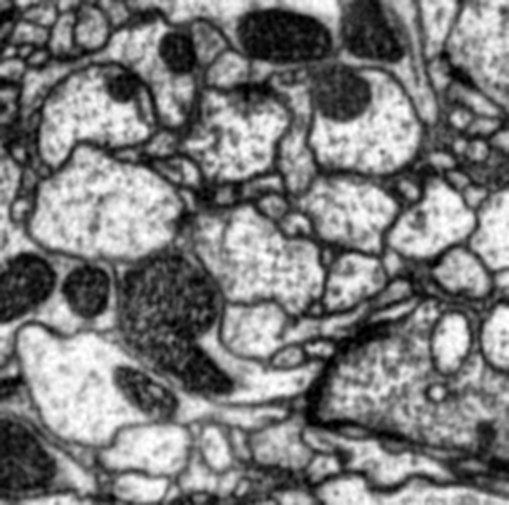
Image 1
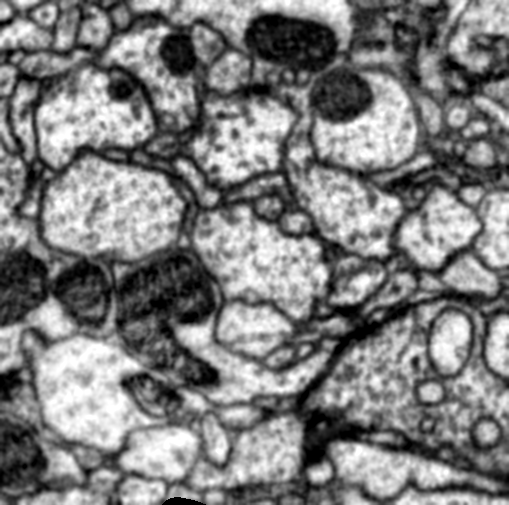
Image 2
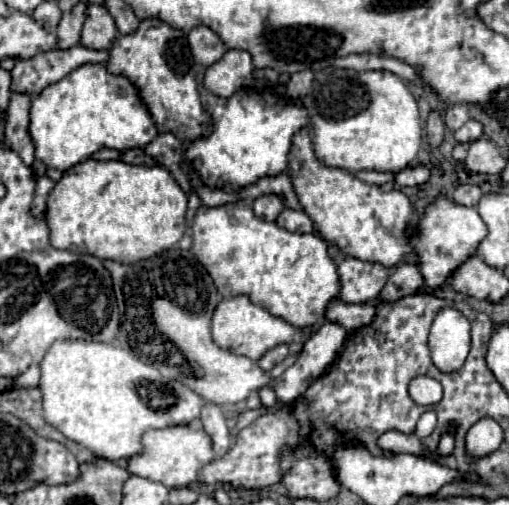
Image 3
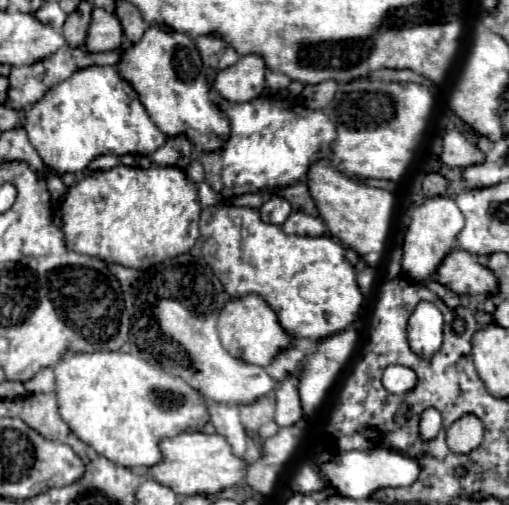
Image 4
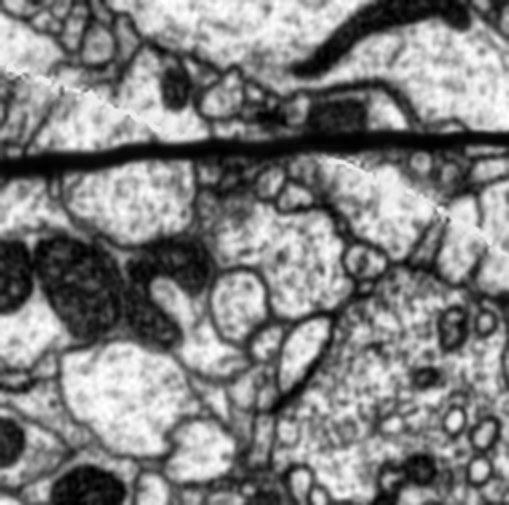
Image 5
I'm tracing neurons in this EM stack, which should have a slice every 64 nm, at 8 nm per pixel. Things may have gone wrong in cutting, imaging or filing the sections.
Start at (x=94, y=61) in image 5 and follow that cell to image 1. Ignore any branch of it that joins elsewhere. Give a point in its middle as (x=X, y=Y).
(x=93, y=28)

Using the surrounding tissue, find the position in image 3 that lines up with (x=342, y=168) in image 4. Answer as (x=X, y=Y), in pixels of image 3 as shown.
(x=325, y=161)

